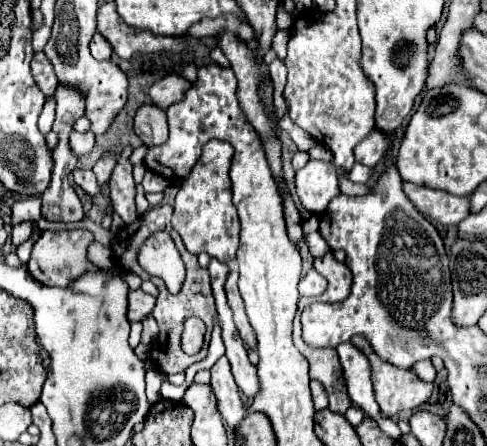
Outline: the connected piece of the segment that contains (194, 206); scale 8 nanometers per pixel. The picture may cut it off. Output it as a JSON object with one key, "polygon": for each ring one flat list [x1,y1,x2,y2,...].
{"polygon":[[219,139,209,141,203,147,203,155,195,163,189,177,183,179,179,193,175,197,175,213,173,213,173,229,181,235,185,247,199,255,209,253,219,261,235,259,239,247,239,217,237,209,231,201,231,161,233,161,233,147]]}

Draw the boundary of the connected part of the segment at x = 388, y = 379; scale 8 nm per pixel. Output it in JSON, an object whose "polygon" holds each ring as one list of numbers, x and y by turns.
{"polygon":[[351,337,351,345,355,345,357,349,363,351,363,355,369,359,371,363,371,381,373,381,373,389,375,389,375,399,381,407,381,413,385,417,393,417,399,411,413,411,417,409,421,403,425,403,433,391,433,383,425,383,421,381,413,369,399,369,387,361,383,361,381,357,377,357,377,353,373,351,373,347,369,345,367,337]]}

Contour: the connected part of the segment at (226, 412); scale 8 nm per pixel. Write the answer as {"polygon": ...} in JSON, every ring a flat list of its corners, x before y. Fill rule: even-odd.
{"polygon":[[219,357,217,363,211,367,211,389,217,397,221,417,229,423,231,429,235,429,239,421,245,417,245,409,241,405,239,389,231,375,231,365,227,357]]}

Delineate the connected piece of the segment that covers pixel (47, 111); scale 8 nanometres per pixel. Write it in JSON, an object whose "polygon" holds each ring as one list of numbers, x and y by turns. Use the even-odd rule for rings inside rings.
{"polygon":[[53,97,47,99,44,103,42,112,38,119,38,127,43,131,43,133,52,130,52,125,55,120,55,107,56,102]]}

